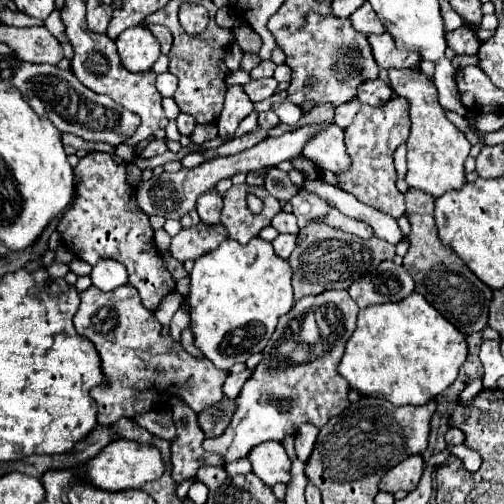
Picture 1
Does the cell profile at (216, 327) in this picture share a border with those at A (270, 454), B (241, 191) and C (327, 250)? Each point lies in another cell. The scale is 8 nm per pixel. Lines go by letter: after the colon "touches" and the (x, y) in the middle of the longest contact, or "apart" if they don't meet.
A: apart
B: touches (241, 242)
C: touches (290, 279)

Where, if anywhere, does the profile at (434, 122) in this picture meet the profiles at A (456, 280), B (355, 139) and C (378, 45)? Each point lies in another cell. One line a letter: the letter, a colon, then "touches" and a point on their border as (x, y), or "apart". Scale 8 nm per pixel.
A: touches (423, 191)
B: touches (407, 114)
C: touches (401, 68)

